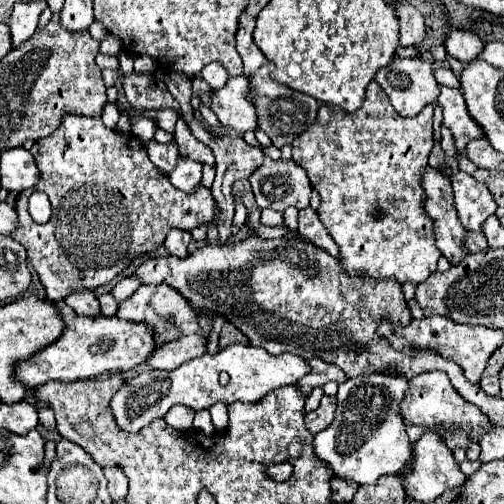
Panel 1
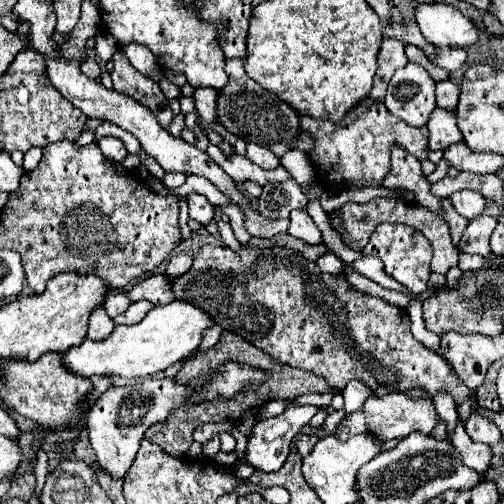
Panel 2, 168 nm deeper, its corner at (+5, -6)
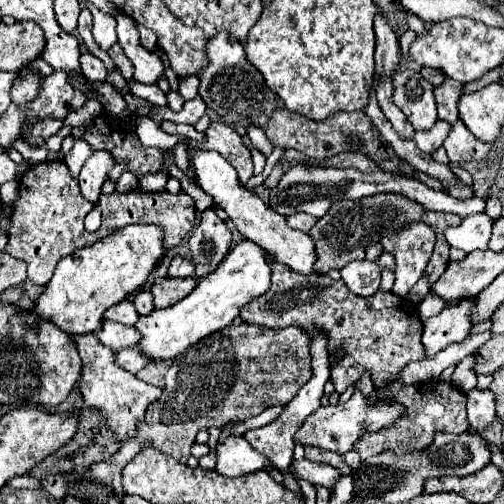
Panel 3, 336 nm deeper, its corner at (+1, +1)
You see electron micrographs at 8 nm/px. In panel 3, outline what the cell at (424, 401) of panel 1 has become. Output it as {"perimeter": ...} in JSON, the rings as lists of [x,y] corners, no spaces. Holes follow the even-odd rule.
{"perimeter":[[[355,389],[355,393],[351,395],[351,399],[347,403],[337,403],[337,405],[327,405],[327,407],[321,405],[315,413],[311,413],[305,419],[303,427],[297,431],[295,441],[303,443],[303,445],[317,445],[321,449],[345,455],[347,451],[353,449],[355,441],[359,441],[365,433],[377,433],[377,431],[393,425],[393,421],[401,419],[403,415],[405,415],[405,407],[399,401],[377,399],[375,403],[371,403],[369,397],[365,397],[359,389]]]}

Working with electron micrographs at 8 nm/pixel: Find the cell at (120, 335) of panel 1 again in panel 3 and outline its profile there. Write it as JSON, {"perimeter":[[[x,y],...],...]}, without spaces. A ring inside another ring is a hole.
{"perimeter":[[[241,241],[227,253],[225,261],[209,277],[199,279],[197,287],[185,299],[165,309],[153,309],[149,315],[141,315],[137,319],[135,329],[141,333],[141,339],[135,349],[139,349],[151,361],[175,359],[187,347],[199,343],[203,337],[231,325],[231,321],[239,315],[241,305],[249,303],[269,289],[269,275],[271,269],[265,261],[265,251],[253,241]]]}

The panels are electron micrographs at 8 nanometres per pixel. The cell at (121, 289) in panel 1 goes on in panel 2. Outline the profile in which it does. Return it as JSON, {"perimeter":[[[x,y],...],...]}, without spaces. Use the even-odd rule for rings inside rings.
{"perimeter":[[[149,276],[145,280],[141,280],[131,292],[127,292],[129,298],[133,302],[137,300],[147,300],[155,306],[161,306],[161,304],[169,304],[173,300],[173,290],[171,290],[171,280],[167,276]]]}

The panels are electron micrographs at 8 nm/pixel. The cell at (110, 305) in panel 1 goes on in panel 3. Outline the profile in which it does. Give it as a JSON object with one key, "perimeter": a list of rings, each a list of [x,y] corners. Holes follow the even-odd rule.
{"perimeter":[[[143,289],[137,291],[135,297],[133,297],[133,305],[139,311],[139,315],[151,313],[153,311],[153,297],[151,297],[151,293],[149,291],[143,291]]]}

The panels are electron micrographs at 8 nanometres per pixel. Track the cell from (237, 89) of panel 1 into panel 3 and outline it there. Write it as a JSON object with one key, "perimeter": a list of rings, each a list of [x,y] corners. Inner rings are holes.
{"perimeter":[[[197,75],[193,77],[181,77],[181,83],[179,83],[179,93],[183,99],[193,99],[199,95],[199,85],[201,85],[201,79]]]}

